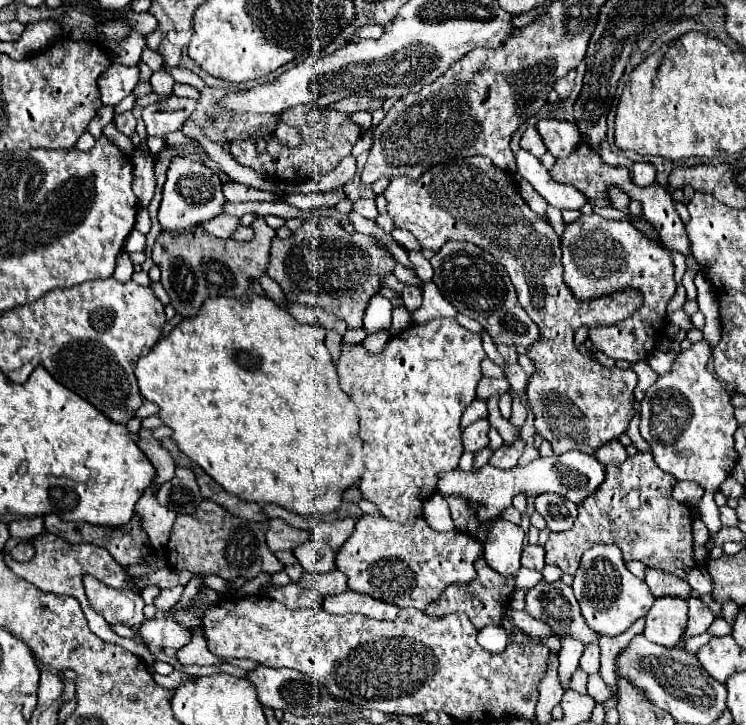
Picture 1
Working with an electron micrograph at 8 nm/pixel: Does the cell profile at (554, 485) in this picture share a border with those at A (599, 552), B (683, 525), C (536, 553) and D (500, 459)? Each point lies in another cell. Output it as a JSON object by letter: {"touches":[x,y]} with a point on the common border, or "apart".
{"A":"apart","B":{"touches":[597,487]},"C":"apart","D":{"touches":[501,468]}}

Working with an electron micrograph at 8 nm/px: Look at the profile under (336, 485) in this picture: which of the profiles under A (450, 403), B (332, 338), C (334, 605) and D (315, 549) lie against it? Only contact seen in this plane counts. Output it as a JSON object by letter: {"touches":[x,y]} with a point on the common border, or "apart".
{"A":{"touches":[358,418]},"B":{"touches":[327,347]},"C":"apart","D":"apart"}

